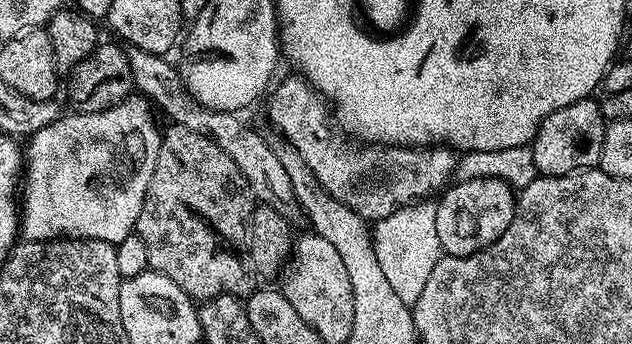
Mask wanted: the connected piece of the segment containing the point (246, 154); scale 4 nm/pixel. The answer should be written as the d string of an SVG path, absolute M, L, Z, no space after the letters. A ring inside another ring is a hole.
M128 47L128 64L132 73L135 90L141 96L150 100L157 108L160 107L169 115L171 122L178 127L194 129L208 139L213 139L230 157L238 169L242 169L242 177L252 190L253 200L257 204L269 207L282 216L287 216L288 203L293 202L292 186L286 169L282 169L282 161L278 161L278 153L273 144L268 144L250 124L243 118L243 114L234 111L212 111L208 107L201 107L193 100L188 88L184 86L183 78L161 56L146 53L146 49Z

